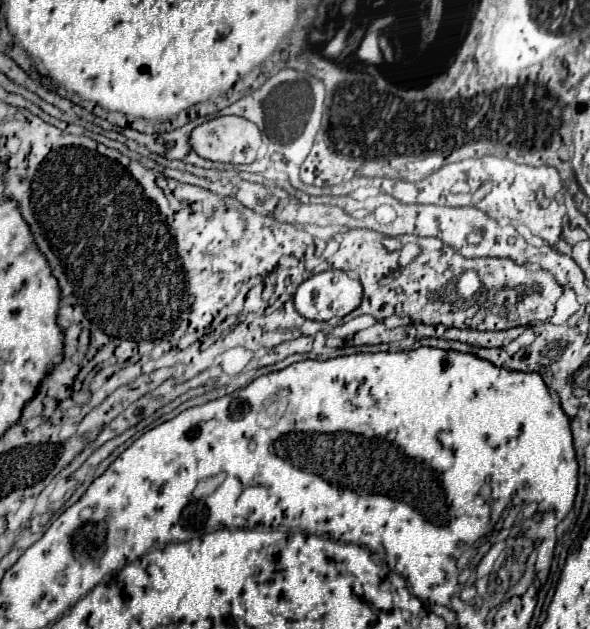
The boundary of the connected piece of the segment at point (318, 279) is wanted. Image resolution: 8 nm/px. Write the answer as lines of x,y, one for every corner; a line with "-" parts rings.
326,270
310,276
298,286
294,294
294,308
308,320
330,320
330,318
344,318
360,304
360,300
362,300
360,280
348,276
342,270

